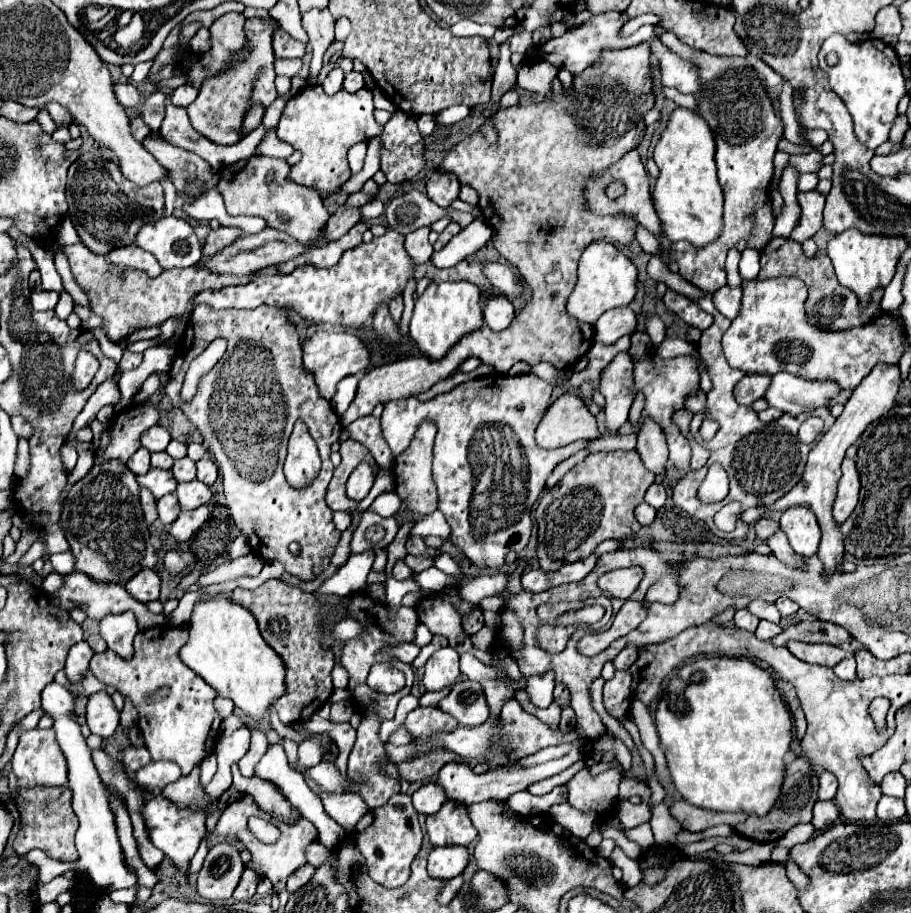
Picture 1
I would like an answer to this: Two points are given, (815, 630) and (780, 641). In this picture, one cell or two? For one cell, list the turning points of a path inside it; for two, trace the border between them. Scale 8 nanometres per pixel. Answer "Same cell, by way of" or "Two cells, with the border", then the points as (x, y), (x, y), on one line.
Same cell, by way of (781, 640)

